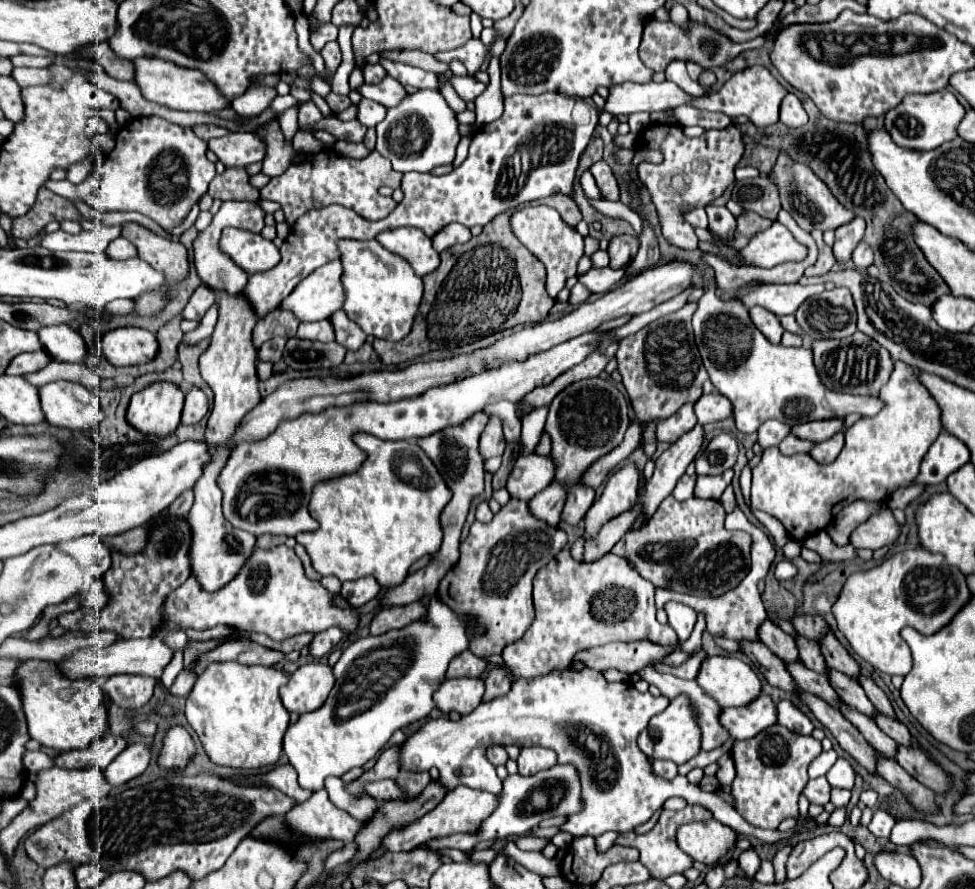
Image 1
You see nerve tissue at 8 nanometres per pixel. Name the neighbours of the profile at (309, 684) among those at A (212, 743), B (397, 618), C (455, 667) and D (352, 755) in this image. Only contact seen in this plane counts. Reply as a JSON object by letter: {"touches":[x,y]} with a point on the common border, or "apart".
{"A":{"touches":[281,699]},"B":"apart","C":"apart","D":{"touches":[327,695]}}

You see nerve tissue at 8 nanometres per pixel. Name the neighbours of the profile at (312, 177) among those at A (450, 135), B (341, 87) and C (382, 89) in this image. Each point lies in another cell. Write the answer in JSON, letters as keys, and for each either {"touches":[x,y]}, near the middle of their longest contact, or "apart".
{"A":{"touches":[389,161]},"B":"apart","C":"apart"}

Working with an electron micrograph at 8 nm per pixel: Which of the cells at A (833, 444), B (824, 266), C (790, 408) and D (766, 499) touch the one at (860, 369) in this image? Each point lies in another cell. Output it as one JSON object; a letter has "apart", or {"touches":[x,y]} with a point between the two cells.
{"A":"apart","B":"apart","C":{"touches":[827,387]},"D":{"touches":[888,378]}}

